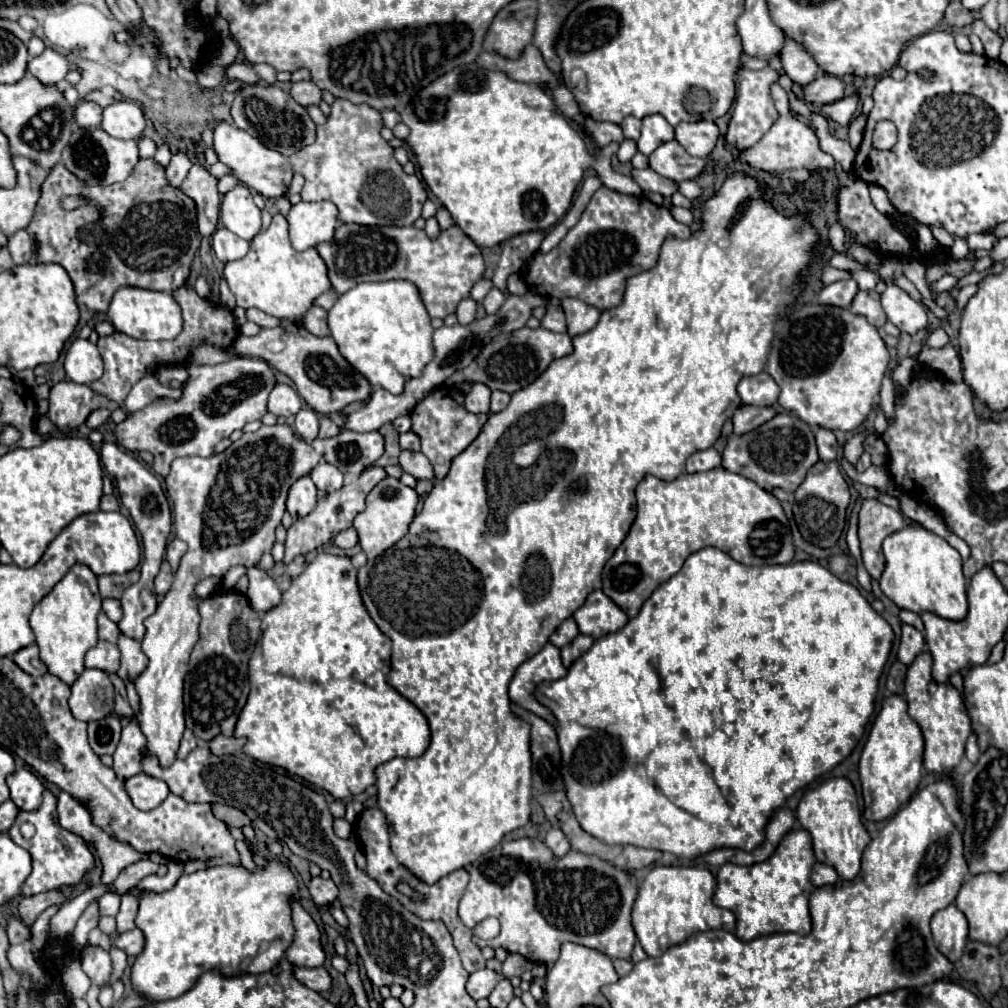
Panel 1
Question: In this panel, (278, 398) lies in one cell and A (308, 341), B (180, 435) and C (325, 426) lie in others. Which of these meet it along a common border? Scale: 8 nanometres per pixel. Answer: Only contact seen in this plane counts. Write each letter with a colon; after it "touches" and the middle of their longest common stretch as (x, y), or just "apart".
A: touches (297, 392)
B: touches (268, 395)
C: apart

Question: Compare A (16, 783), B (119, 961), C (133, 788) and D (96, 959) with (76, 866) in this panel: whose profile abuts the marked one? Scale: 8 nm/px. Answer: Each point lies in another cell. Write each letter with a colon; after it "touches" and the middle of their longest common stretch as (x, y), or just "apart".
A: touches (38, 806)
B: apart
C: apart
D: apart

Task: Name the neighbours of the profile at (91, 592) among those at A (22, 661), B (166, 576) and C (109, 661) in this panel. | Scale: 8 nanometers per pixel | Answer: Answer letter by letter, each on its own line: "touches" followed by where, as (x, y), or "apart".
A: touches (40, 658)
B: apart
C: touches (96, 642)

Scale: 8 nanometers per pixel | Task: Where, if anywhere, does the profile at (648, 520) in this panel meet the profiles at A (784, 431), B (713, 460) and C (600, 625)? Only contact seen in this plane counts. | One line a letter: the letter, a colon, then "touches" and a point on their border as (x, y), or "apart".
A: touches (745, 477)
B: touches (703, 471)
C: touches (615, 603)

